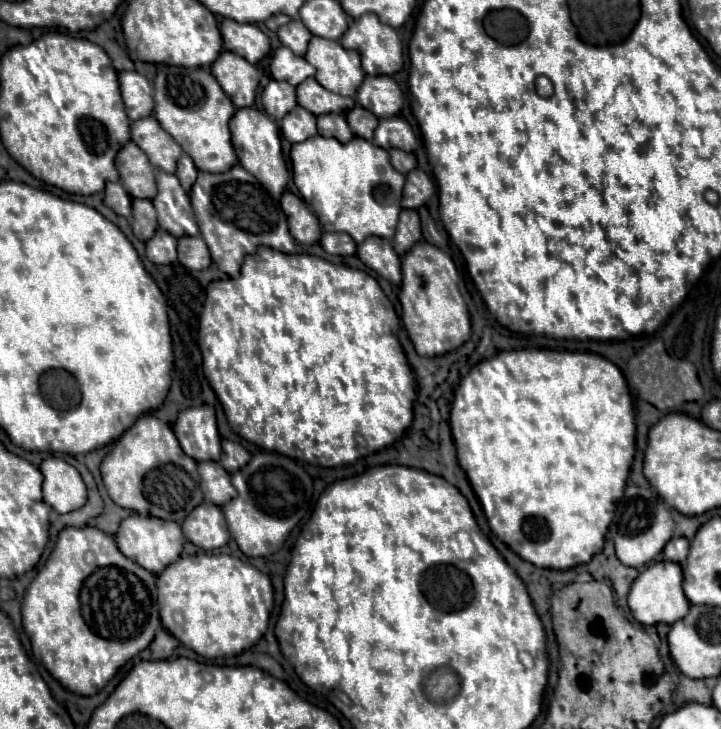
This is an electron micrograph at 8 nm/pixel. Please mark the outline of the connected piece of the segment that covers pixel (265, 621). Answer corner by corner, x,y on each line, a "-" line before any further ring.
198,552
158,574
158,608
164,628
204,658
236,656
254,646
267,630
273,606
271,578
230,554

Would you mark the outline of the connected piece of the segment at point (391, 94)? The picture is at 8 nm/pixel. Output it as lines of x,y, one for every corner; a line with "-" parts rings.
366,76
356,100
378,118
396,116
402,108
402,92
392,76

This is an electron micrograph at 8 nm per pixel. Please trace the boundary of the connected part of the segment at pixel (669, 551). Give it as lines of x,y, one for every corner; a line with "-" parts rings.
674,536
664,546
664,558
670,560
670,562
676,562
676,564
684,564
684,560
688,556
688,548
690,548
690,542
686,538

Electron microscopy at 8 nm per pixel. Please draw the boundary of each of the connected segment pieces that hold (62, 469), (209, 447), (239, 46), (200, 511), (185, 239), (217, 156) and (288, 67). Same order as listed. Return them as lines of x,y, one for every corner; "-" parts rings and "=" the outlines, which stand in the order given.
48,456
40,464
40,472
44,474
44,502
48,502
58,514
86,504
86,484
74,466
58,456
=
208,404
186,408
174,422
174,434
182,450
194,460
220,460
220,434
216,426
214,408
=
224,18
220,22
220,32
224,48
244,56
250,64
256,64
270,52
268,36
254,24
240,24
232,18
=
202,502
200,508
194,508
182,522
184,536
198,548
214,550
228,542
230,532
224,520
224,514
216,504
=
182,236
178,240
178,260
188,270
204,270
210,266
210,252
200,236
=
160,66
154,78
154,100
154,118
192,158
198,170
226,172
232,168
232,164
236,164
228,128
228,122
236,108
228,96
224,96
224,90
220,84
216,84
216,78
208,68
=
280,46
274,52
274,58
270,62
270,72
272,72
272,78
298,86
302,80
314,76
316,70
302,56
296,56
290,48

